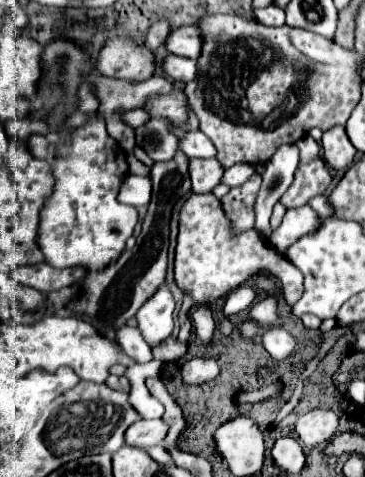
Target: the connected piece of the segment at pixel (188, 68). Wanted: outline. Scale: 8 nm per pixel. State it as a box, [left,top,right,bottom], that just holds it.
[163,55,197,83]

